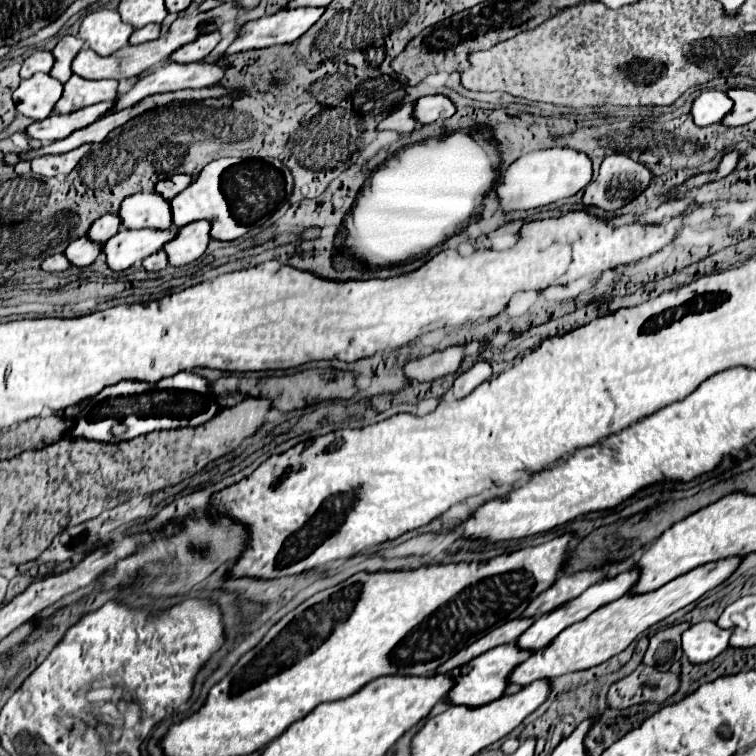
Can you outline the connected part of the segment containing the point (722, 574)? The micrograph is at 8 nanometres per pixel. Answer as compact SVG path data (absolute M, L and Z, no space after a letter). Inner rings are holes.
M729 556L729 560L701 564L699 568L693 568L689 574L677 576L677 580L671 580L657 590L651 590L645 594L629 592L629 594L621 596L619 600L613 600L613 602L601 606L599 610L595 610L593 614L583 618L581 622L575 622L569 628L565 628L563 632L559 632L545 648L537 650L529 660L519 664L511 672L511 682L519 684L519 686L527 686L529 682L539 680L539 678L557 678L561 674L585 670L585 668L597 666L597 664L613 658L615 654L623 652L643 630L665 620L673 612L685 608L687 604L705 596L709 590L723 584L727 578L731 578L731 574L739 568L741 562L743 562L743 556Z

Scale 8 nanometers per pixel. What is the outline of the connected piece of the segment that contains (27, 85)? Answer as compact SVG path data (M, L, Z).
M33 74L27 80L21 80L19 88L13 92L13 102L19 114L29 116L31 120L43 120L53 110L53 104L61 98L63 84L49 74Z

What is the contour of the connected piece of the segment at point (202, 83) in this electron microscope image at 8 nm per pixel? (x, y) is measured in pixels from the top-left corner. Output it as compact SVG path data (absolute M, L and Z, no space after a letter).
M165 64L149 74L143 74L129 92L119 94L113 108L107 114L125 110L139 100L151 96L151 94L163 94L163 92L177 92L185 88L205 88L213 86L221 80L223 68L215 64Z

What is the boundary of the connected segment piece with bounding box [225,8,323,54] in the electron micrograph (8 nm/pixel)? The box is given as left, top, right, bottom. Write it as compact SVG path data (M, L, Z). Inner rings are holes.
M295 8L279 10L273 16L245 22L225 54L237 54L251 48L265 48L297 40L323 14L323 8Z

